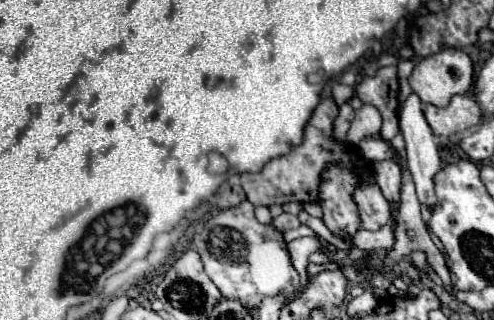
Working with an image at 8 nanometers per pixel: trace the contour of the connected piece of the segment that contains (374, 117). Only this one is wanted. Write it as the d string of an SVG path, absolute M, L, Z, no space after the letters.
M362 105L356 111L356 117L352 121L352 127L348 131L346 141L352 143L352 145L358 145L360 139L378 135L380 133L380 125L382 125L382 117L380 117L378 109L374 105Z

